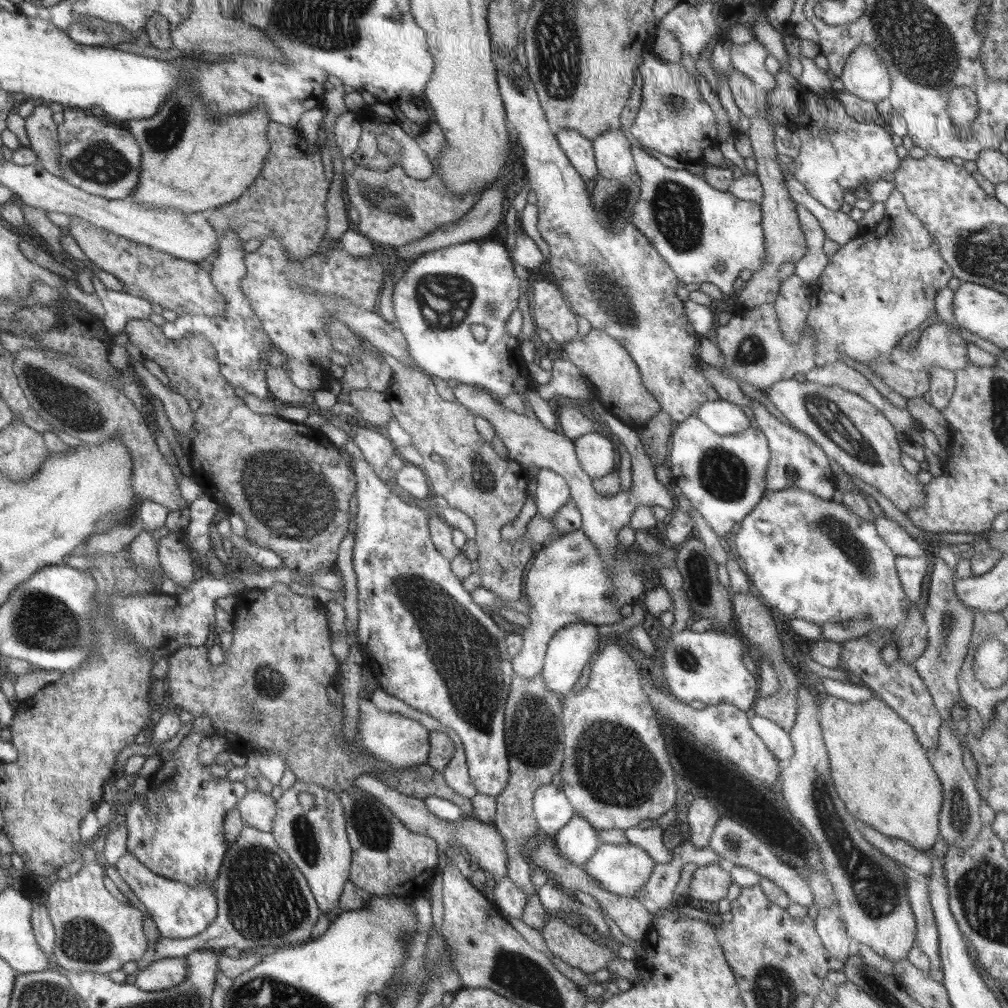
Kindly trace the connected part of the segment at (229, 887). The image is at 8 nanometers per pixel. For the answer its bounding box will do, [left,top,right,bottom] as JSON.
[156,826,320,959]

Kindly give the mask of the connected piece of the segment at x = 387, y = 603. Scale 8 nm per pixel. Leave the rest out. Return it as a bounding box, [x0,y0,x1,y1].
[351,457,516,797]

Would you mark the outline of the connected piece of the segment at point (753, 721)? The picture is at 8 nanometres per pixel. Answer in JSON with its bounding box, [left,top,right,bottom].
[749,715,795,764]

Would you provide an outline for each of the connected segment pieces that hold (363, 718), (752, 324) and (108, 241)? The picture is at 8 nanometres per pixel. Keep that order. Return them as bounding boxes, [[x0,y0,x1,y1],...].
[[358,697,430,769],[713,304,816,393],[69,215,227,317]]

